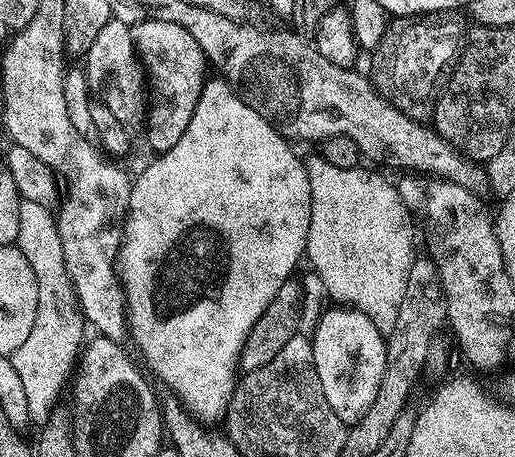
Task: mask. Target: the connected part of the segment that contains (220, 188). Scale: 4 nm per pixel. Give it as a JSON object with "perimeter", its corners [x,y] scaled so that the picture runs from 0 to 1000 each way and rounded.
{"perimeter":[[[437,173],[402,175],[392,193],[388,217],[381,225],[381,243],[373,252],[373,269],[365,269],[365,287],[350,295],[342,322],[324,335],[305,337],[299,354],[270,387],[258,389],[252,407],[252,460],[245,473],[245,516],[233,556],[233,613],[245,635],[249,674],[249,711],[293,794],[311,823],[324,834],[332,858],[386,919],[423,926],[439,910],[439,893],[454,862],[462,779],[478,748],[482,724],[513,689],[513,672],[528,663],[536,637],[551,628],[555,613],[569,608],[571,586],[579,569],[588,569],[598,523],[598,488],[606,488],[606,409],[598,400],[598,374],[588,346],[571,337],[573,319],[557,302],[540,291],[489,234],[470,223],[470,214]]]}

